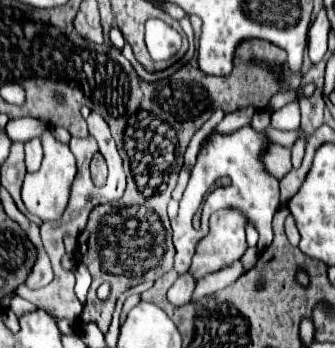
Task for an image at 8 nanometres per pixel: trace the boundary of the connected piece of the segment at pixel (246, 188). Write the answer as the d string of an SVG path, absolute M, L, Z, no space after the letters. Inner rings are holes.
M246 125L246 127L242 127L242 129L238 129L236 133L230 133L230 135L218 135L216 139L214 139L214 135L212 135L210 143L202 149L202 153L198 155L198 163L196 163L194 169L192 169L192 175L190 175L188 187L186 187L186 191L184 191L184 197L182 197L182 201L180 201L178 217L172 219L174 247L176 247L176 263L174 263L174 269L176 269L178 273L184 273L184 271L190 269L192 255L196 253L196 243L202 239L200 233L208 231L208 219L210 219L210 215L212 215L214 211L218 211L218 209L242 209L246 215L250 215L250 223L254 223L256 229L260 231L260 239L258 239L258 249L260 249L260 251L272 243L272 225L270 225L270 223L272 223L272 217L274 217L274 213L276 213L276 209L278 209L278 205L280 205L280 189L278 189L276 177L274 177L274 175L268 175L268 171L264 169L264 163L262 163L262 155L264 155L264 151L266 151L268 143L270 143L270 139L266 137L264 131L254 131L250 125ZM220 177L230 177L232 183L230 183L228 187L218 187L218 189L214 189L214 191L208 195L208 199L204 201L204 195L210 191L210 187L214 185L214 181L220 179ZM202 201L204 201L204 207L202 207L202 227L200 227L200 233L198 233L198 231L194 231L194 227L192 227L192 217L194 217L194 213L198 211L198 207L202 205Z

